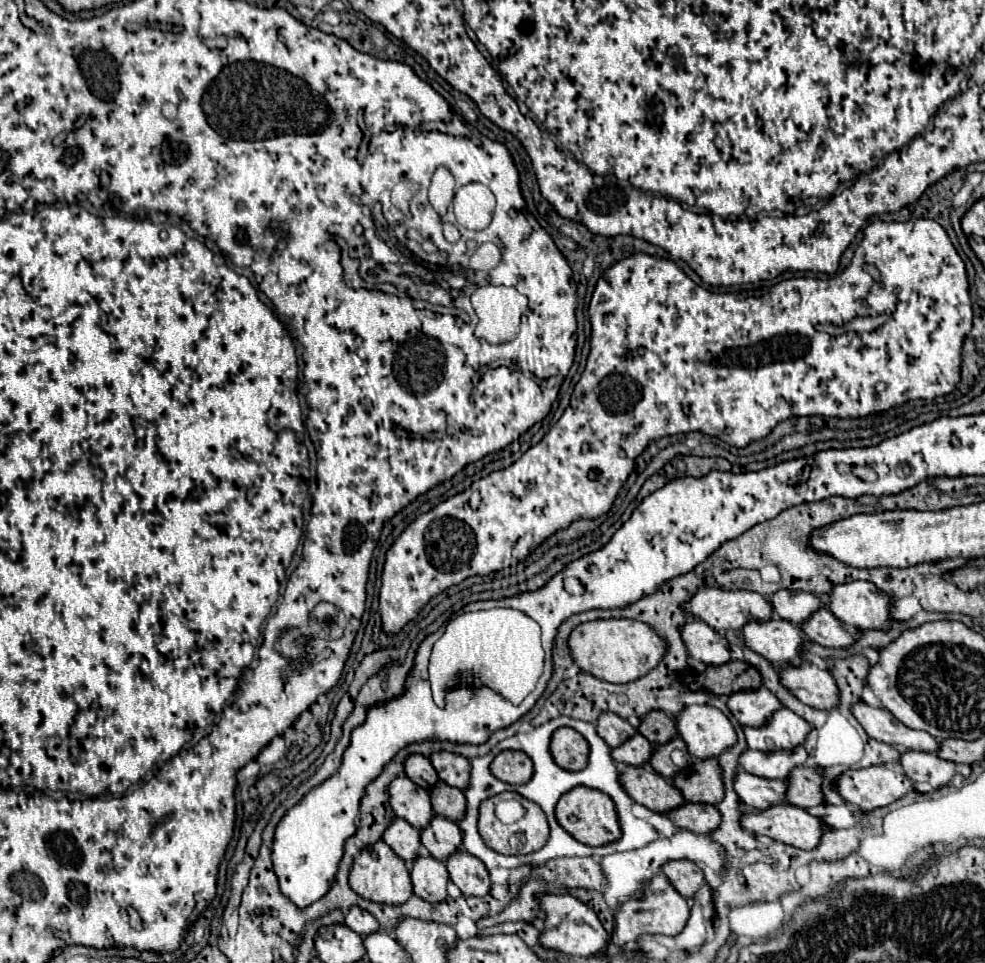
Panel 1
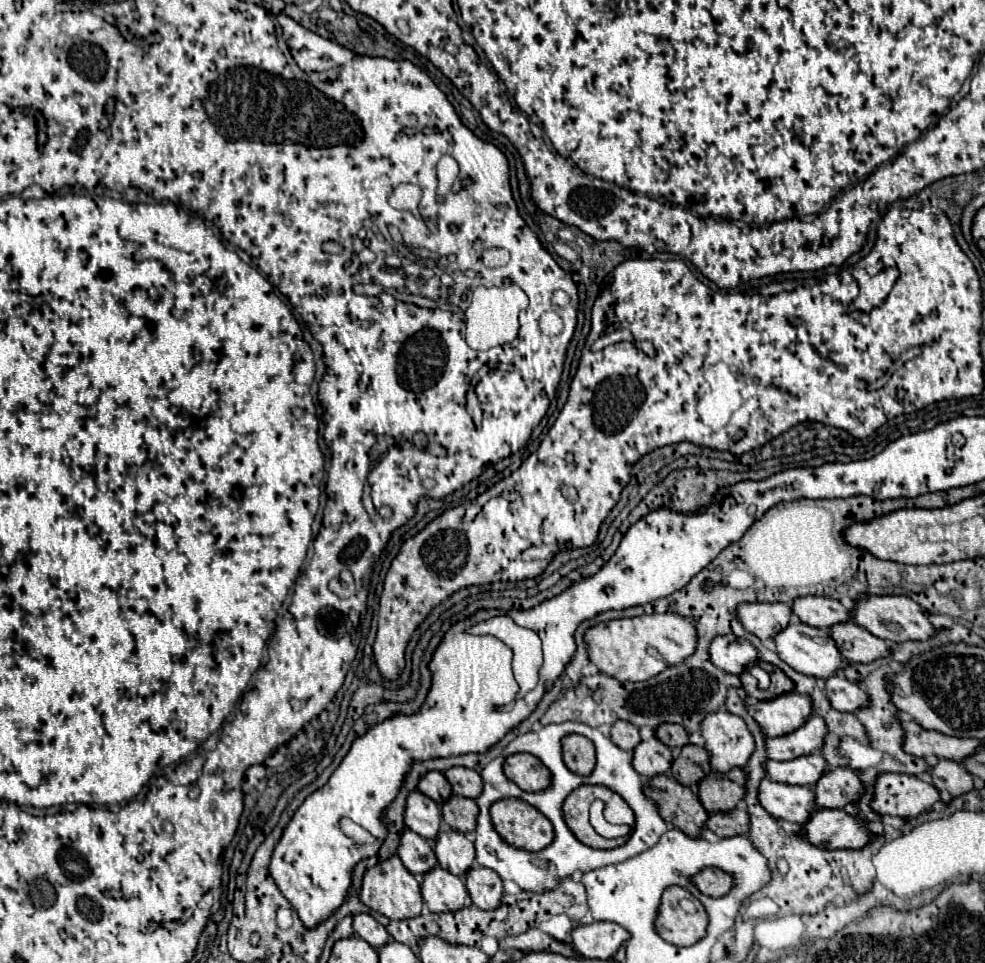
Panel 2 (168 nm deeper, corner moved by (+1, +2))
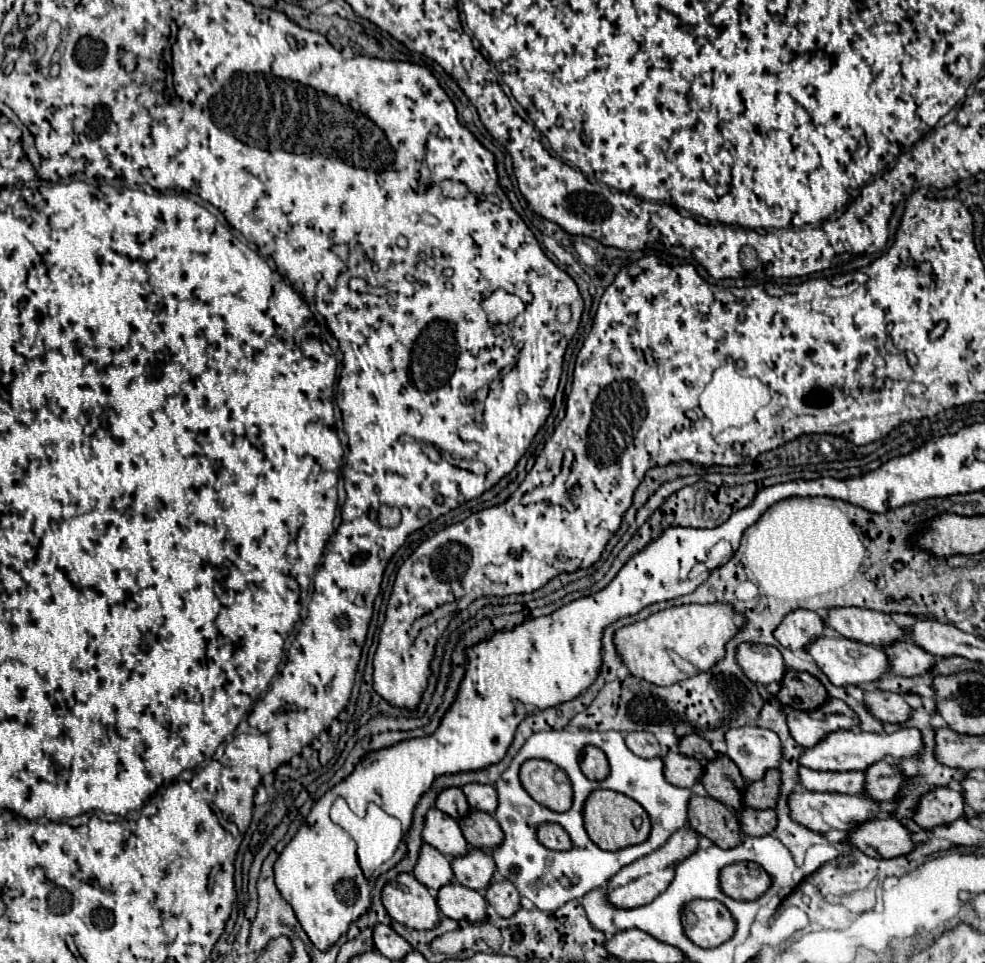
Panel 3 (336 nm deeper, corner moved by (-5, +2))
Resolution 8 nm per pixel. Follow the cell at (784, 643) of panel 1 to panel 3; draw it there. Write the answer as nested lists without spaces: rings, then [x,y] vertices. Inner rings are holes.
[[[824,635],[816,637],[814,641],[808,643],[806,653],[812,655],[818,669],[830,679],[830,683],[838,685],[838,687],[878,681],[880,675],[888,667],[886,653],[880,647],[864,645],[864,643],[858,643],[858,641],[852,641],[852,639],[844,639],[844,637],[824,637]]]

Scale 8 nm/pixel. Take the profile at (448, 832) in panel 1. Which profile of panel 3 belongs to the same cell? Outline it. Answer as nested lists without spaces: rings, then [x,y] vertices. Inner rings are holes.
[[[470,847],[466,855],[452,857],[452,871],[454,871],[454,879],[460,885],[476,891],[484,891],[492,883],[496,865],[488,851]]]

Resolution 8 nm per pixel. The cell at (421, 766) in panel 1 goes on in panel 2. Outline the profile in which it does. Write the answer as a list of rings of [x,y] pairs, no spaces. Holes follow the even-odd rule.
[[[430,771],[428,775],[424,775],[418,791],[424,793],[426,797],[434,799],[438,805],[444,805],[452,795],[452,787],[450,787],[448,779],[444,777],[444,773],[438,773],[438,771]]]

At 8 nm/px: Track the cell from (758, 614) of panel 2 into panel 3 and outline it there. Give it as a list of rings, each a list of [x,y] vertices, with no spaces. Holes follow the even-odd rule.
[[[796,609],[774,629],[774,637],[784,647],[796,651],[804,649],[812,639],[820,637],[824,629],[824,621],[818,613],[808,609]]]

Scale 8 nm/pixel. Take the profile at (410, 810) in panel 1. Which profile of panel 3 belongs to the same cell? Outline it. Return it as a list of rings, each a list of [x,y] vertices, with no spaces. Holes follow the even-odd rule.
[[[436,807],[428,809],[428,813],[426,813],[422,839],[448,857],[456,857],[456,855],[462,855],[468,851],[468,843],[462,837],[462,831],[460,831],[456,819],[452,819],[450,815],[442,813]]]

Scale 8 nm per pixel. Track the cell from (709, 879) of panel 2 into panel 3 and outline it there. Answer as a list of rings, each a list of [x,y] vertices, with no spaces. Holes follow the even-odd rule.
[[[732,863],[720,871],[720,887],[736,901],[754,901],[770,887],[770,877],[756,863]]]

